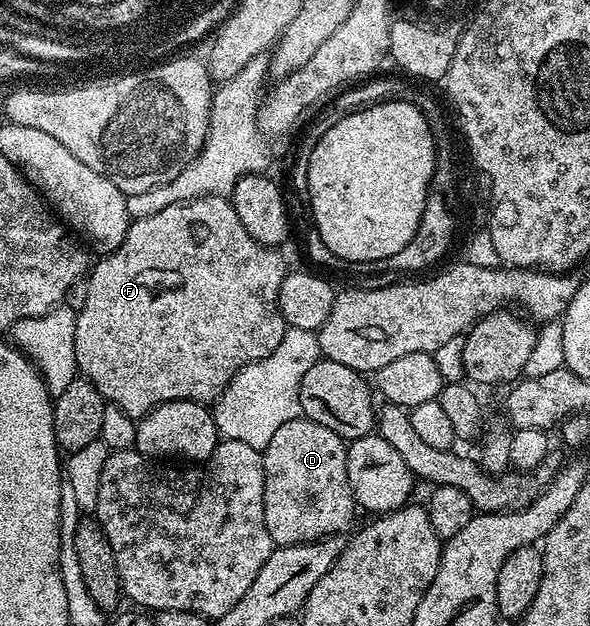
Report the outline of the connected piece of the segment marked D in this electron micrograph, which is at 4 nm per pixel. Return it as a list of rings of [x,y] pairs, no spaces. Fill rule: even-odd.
[[[305,417],[288,421],[276,429],[272,441],[268,441],[268,445],[262,451],[264,525],[268,525],[268,533],[274,544],[287,547],[327,539],[330,535],[341,536],[342,530],[353,521],[356,504],[348,481],[347,446],[347,440],[332,433],[332,429]]]

